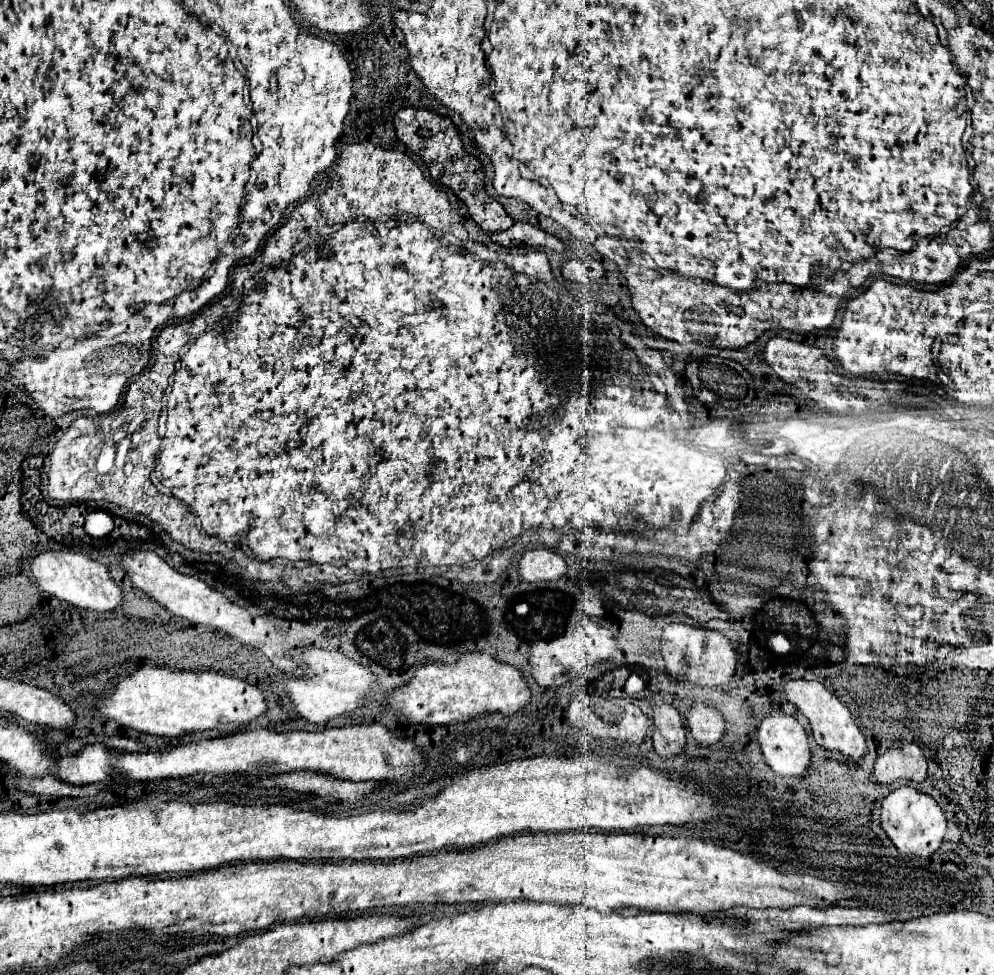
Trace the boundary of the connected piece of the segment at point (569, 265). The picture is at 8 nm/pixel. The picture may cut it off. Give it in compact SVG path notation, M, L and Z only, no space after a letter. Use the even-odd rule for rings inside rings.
M572 258L572 260L564 262L564 264L562 264L562 276L568 278L568 280L574 280L574 282L580 282L580 284L586 284L586 282L592 280L592 278L588 276L586 262L580 260L580 258Z

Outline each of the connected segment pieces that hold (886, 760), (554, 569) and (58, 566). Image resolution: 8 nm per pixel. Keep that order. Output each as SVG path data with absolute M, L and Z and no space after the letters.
M914 742L886 750L874 762L874 776L882 784L892 784L896 780L922 782L926 778L926 756Z
M550 548L526 550L518 560L518 574L528 582L556 580L566 572L566 564L560 554Z
M72 548L66 550L48 550L34 558L32 562L32 574L40 586L40 590L48 592L50 596L70 602L72 606L94 610L94 612L108 612L120 606L124 598L124 590L112 580L106 566L102 566L96 560L90 560L84 552L74 552Z

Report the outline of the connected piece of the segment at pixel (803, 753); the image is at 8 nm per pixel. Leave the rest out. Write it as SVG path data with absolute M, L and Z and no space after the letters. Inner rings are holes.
M790 714L766 716L758 726L758 742L766 764L778 776L802 776L810 766L806 730Z

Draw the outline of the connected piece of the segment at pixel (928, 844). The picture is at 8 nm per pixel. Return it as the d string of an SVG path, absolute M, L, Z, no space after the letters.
M900 786L884 798L880 820L882 820L884 832L888 834L888 838L894 842L898 850L902 850L904 854L914 854L922 858L928 858L932 852L940 848L942 838L946 834L946 824L948 824L940 804L932 796L918 792L912 786Z

